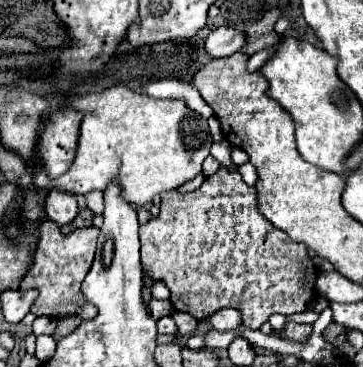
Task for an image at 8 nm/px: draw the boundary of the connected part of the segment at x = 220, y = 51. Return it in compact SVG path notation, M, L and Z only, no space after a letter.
M217 28L209 34L205 42L205 52L211 58L225 58L235 52L239 52L245 46L245 34L235 30L235 28Z

